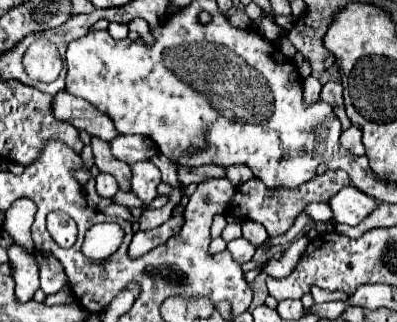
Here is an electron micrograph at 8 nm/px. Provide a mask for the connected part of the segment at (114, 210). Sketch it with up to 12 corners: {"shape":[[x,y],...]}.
{"shape":[[112,204],[103,209],[106,215],[129,222],[133,218],[128,208]]}

